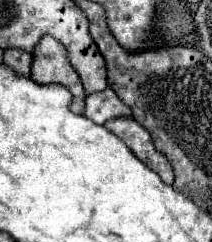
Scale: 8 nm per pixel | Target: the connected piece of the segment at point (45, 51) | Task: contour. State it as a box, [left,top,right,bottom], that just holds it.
[31,35,85,115]

